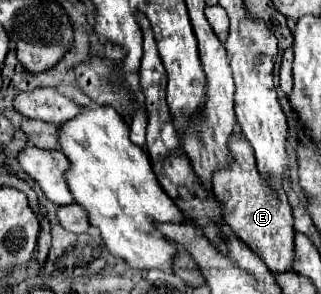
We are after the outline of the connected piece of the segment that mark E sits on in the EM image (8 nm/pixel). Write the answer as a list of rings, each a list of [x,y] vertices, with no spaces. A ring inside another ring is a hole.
[[[236,131],[230,137],[230,149],[236,157],[232,169],[220,169],[212,177],[212,193],[222,205],[222,221],[252,249],[256,251],[268,269],[278,275],[292,271],[294,263],[294,227],[292,227],[292,209],[288,205],[286,193],[282,189],[270,189],[270,183],[264,181],[256,169],[254,151],[248,141]]]

